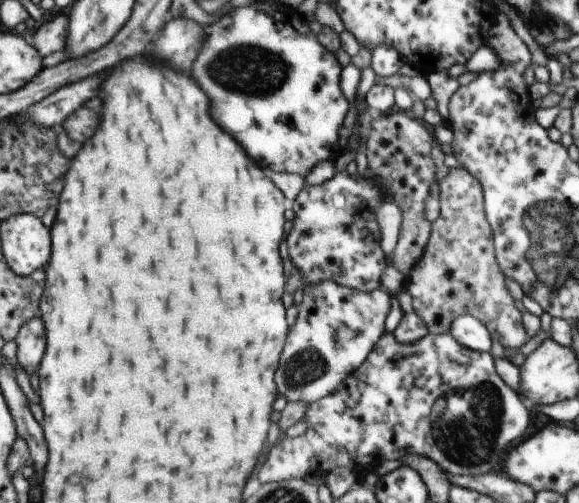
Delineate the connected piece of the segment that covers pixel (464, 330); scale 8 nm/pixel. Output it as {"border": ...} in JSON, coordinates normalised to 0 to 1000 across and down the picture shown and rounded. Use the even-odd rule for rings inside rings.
{"border":[[[813,626],[791,630],[779,644],[775,660],[791,676],[793,686],[827,702],[846,702],[848,686],[851,686],[848,664],[827,634]]]}

